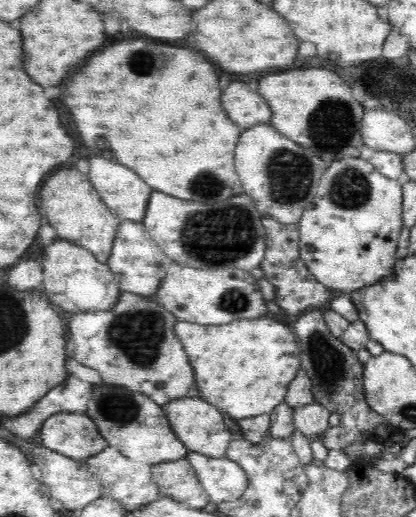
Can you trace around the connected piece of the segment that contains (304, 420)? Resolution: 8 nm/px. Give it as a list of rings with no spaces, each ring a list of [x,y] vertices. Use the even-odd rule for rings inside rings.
[[[314,400],[312,404],[294,409],[294,427],[303,433],[309,442],[315,439],[320,441],[320,434],[329,428],[329,416],[329,411]]]

